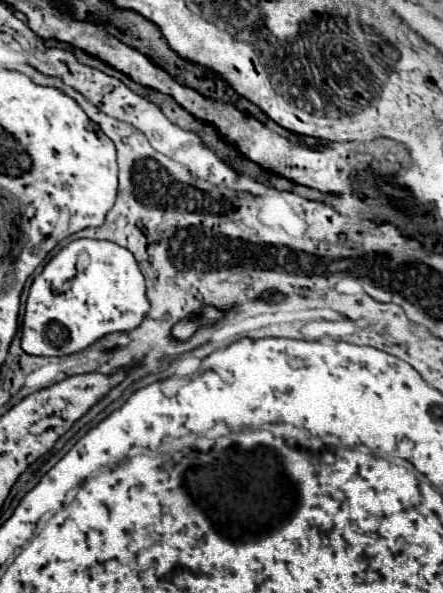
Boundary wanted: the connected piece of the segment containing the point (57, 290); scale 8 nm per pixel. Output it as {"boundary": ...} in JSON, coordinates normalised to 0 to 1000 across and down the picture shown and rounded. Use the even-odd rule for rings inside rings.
{"boundary":[[[174,403],[142,417],[79,467],[52,538],[47,585],[65,599],[156,599],[255,558],[305,555],[336,511],[300,427],[251,406]]]}

